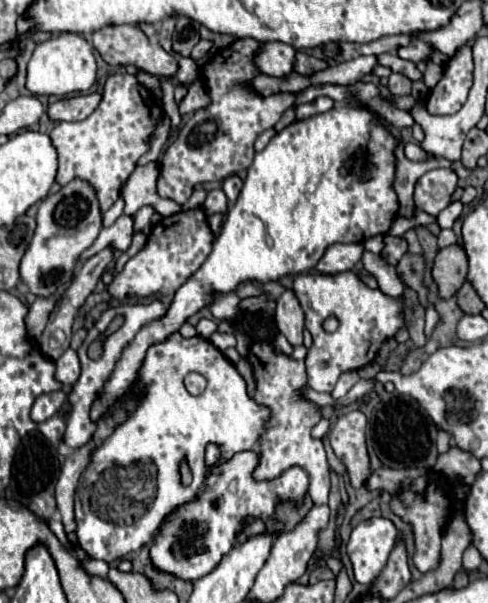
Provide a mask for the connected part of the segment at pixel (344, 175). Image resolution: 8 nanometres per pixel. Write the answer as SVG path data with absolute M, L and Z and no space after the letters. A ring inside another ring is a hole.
M337 104L327 112L315 114L305 120L295 120L293 124L285 126L281 132L277 132L271 142L265 146L265 150L257 152L253 158L253 164L247 170L247 178L243 184L243 190L235 202L235 206L227 212L227 218L221 226L221 232L217 240L213 242L213 250L207 256L207 260L179 286L175 292L167 312L147 322L133 342L129 342L121 358L115 364L115 370L105 382L105 388L101 396L91 406L91 420L97 422L103 414L107 414L125 394L129 394L131 386L137 382L139 370L145 360L145 352L149 346L165 342L171 334L175 334L193 314L207 308L213 302L215 294L227 294L235 292L241 282L253 282L253 284L265 284L271 280L281 280L289 274L301 274L311 270L321 254L337 242L343 244L361 244L371 236L387 234L393 220L399 212L399 198L393 188L395 182L395 148L399 146L399 140L387 130L385 122L369 112L367 108Z

